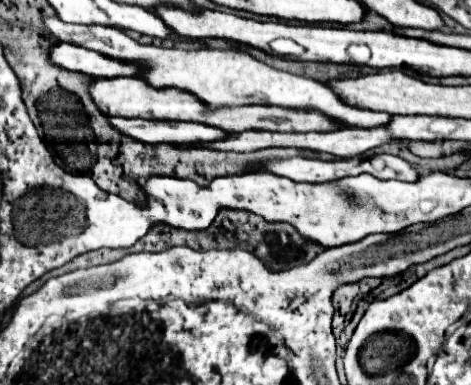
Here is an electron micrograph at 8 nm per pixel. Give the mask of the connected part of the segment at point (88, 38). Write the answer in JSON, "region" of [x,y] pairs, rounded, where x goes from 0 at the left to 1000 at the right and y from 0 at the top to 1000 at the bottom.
{"region":[[[98,44],[89,49],[93,70],[106,81],[110,96],[136,112],[174,117],[178,127],[208,132],[212,143],[276,158],[297,174],[297,205],[306,205],[327,231],[386,231],[408,247],[416,247],[442,283],[463,278],[505,278],[505,273],[594,273],[611,283],[667,283],[692,299],[696,309],[756,335],[794,335],[815,330],[832,314],[828,294],[798,294],[798,288],[773,288],[773,283],[743,283],[739,273],[726,273],[709,252],[709,242],[684,221],[679,210],[620,195],[594,179],[582,179],[522,132],[505,127],[425,127],[425,132],[391,132],[391,127],[348,127],[327,117],[297,117],[285,101],[276,101],[268,86],[242,70],[217,70],[217,65],[140,65],[123,55],[123,44]]]}

